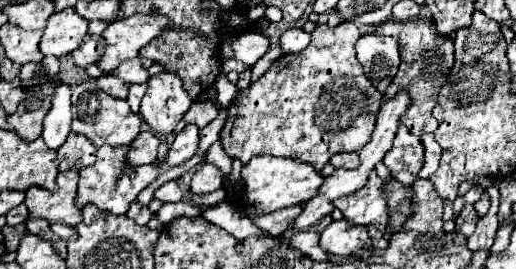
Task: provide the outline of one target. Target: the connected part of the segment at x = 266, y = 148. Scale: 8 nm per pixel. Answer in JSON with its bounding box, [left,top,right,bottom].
[221,21,383,171]

